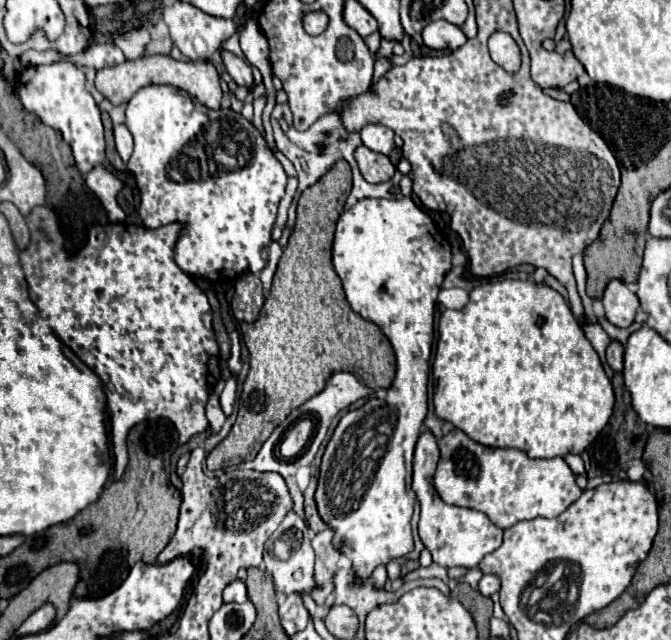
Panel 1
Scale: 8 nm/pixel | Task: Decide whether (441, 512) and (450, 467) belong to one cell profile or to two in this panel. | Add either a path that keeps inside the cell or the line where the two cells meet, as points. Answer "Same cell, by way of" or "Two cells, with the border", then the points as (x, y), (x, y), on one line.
Two cells, with the border (437, 440), (440, 458), (434, 477), (434, 485), (442, 501), (450, 505), (482, 511), (482, 513), (485, 513), (490, 518), (494, 525), (503, 530)

